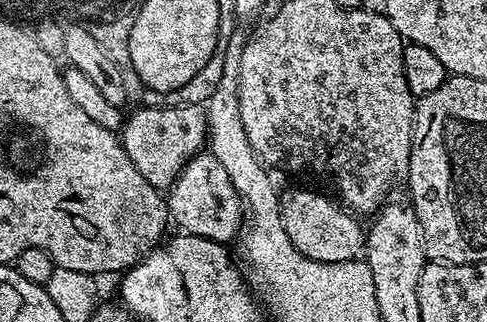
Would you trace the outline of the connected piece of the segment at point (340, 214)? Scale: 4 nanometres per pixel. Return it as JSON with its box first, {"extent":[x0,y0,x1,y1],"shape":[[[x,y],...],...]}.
{"extent":[280,190,366,263],"shape":[[[290,190],[281,195],[280,215],[283,220],[283,227],[286,228],[286,234],[290,237],[290,242],[308,259],[313,259],[320,263],[344,263],[353,262],[361,257],[366,246],[366,232],[363,225],[360,226],[360,221],[351,211],[348,211],[341,203],[338,203],[333,197],[329,195],[322,195],[314,190]]]}

